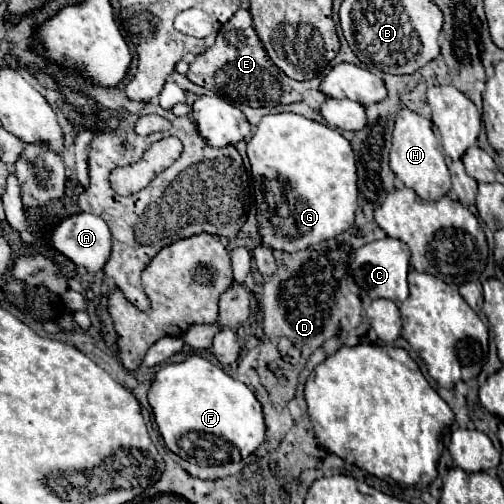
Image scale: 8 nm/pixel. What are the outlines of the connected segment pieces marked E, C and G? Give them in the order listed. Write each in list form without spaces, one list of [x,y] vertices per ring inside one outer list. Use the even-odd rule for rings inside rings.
[[[239,8],[233,18],[221,26],[215,44],[199,54],[195,62],[191,62],[187,78],[193,84],[223,96],[225,100],[229,98],[235,104],[279,106],[301,100],[301,96],[289,86],[289,78],[269,60],[261,40],[253,30],[251,12],[245,8]]]
[[[383,238],[377,242],[369,242],[361,246],[351,262],[351,274],[359,288],[359,298],[387,298],[393,302],[403,302],[409,296],[407,290],[407,274],[409,274],[409,248],[401,240]]]
[[[269,114],[247,142],[263,244],[297,252],[353,226],[359,191],[355,154],[335,128],[301,114]]]

